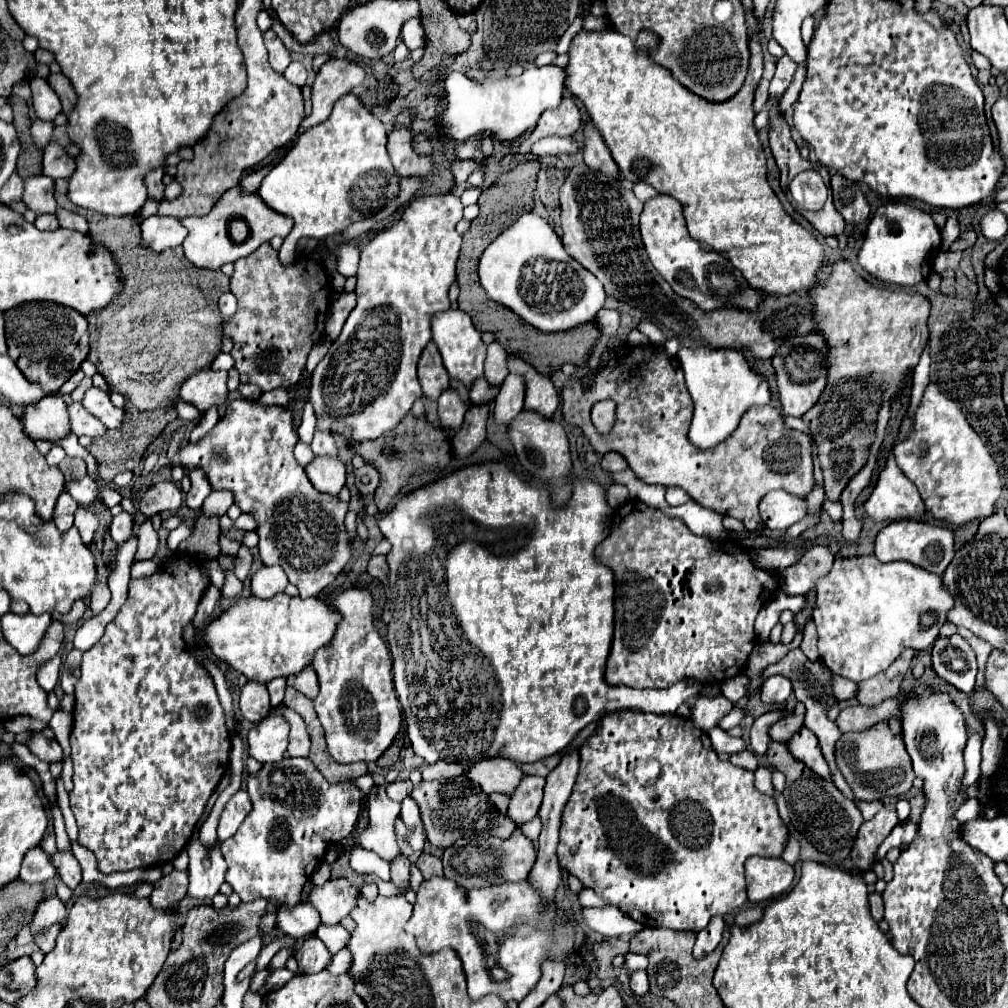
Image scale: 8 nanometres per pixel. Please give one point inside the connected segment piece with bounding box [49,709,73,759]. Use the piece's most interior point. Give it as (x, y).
(61, 722)

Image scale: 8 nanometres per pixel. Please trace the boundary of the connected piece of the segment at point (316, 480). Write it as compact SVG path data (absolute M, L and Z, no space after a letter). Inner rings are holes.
M314 459L306 467L306 475L318 491L328 495L338 495L346 485L346 469L340 459Z

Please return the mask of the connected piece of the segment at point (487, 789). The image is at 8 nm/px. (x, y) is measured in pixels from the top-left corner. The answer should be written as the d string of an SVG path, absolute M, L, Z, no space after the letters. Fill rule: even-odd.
M494 757L480 761L470 767L468 779L478 783L484 793L506 793L510 795L522 781L524 773L516 763L510 763L510 759Z

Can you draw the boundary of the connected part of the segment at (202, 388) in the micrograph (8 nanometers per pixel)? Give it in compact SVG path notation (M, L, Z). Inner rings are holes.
M202 371L186 379L180 389L182 401L194 405L200 413L206 413L210 407L222 407L228 403L226 371Z

